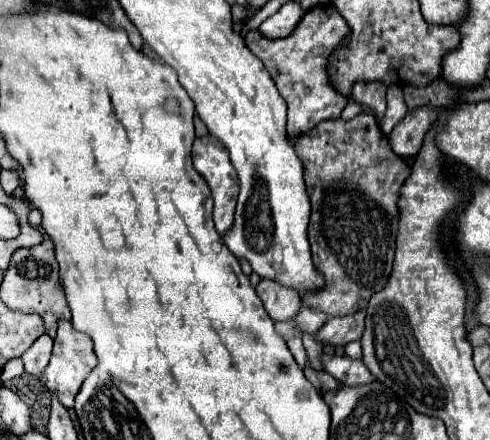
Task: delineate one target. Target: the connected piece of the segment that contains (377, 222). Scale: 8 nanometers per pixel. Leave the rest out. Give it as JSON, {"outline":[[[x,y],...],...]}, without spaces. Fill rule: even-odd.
{"outline":[[[360,113],[350,121],[320,121],[320,125],[316,125],[312,131],[296,139],[294,149],[304,163],[304,179],[312,203],[312,217],[308,227],[312,259],[316,269],[326,279],[326,287],[318,293],[308,293],[304,297],[304,303],[308,303],[308,307],[312,309],[324,311],[330,317],[352,315],[360,309],[366,309],[370,297],[384,289],[392,273],[400,221],[398,197],[404,181],[410,177],[410,165],[402,157],[392,153],[388,137],[380,131],[378,121],[372,113]]]}

